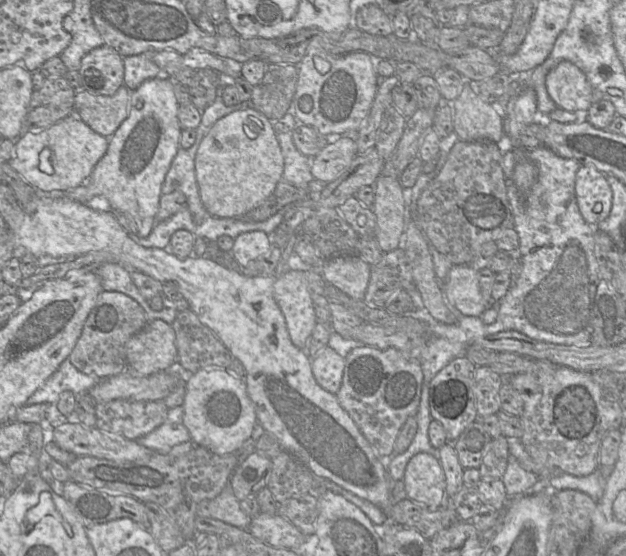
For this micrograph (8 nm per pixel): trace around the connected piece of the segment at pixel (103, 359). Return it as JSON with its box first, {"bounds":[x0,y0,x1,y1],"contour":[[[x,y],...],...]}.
{"bounds":[69,291,147,379],"contour":[[[102,291],[69,355],[71,363],[78,371],[101,379],[123,372],[126,369],[126,343],[147,322],[145,311],[137,301],[120,292]]]}

